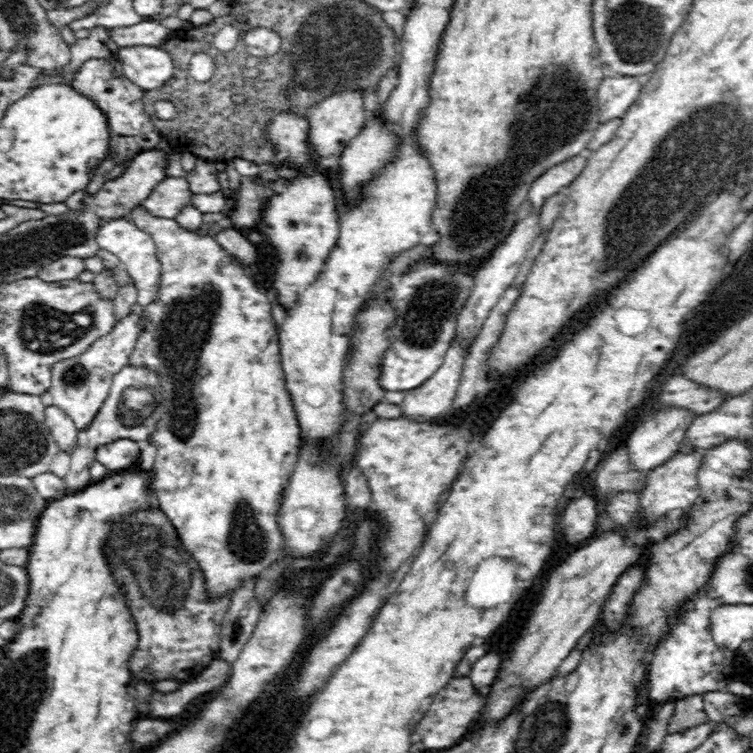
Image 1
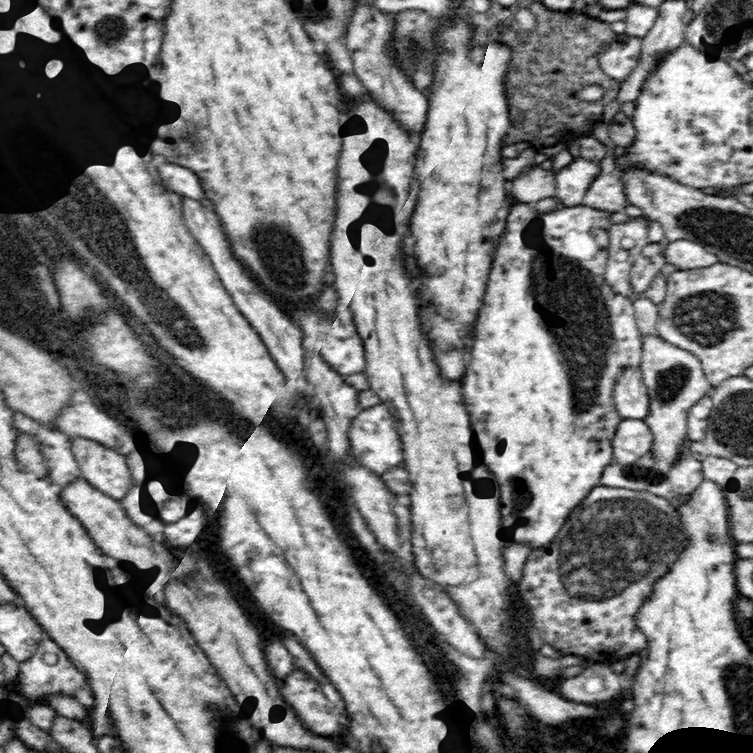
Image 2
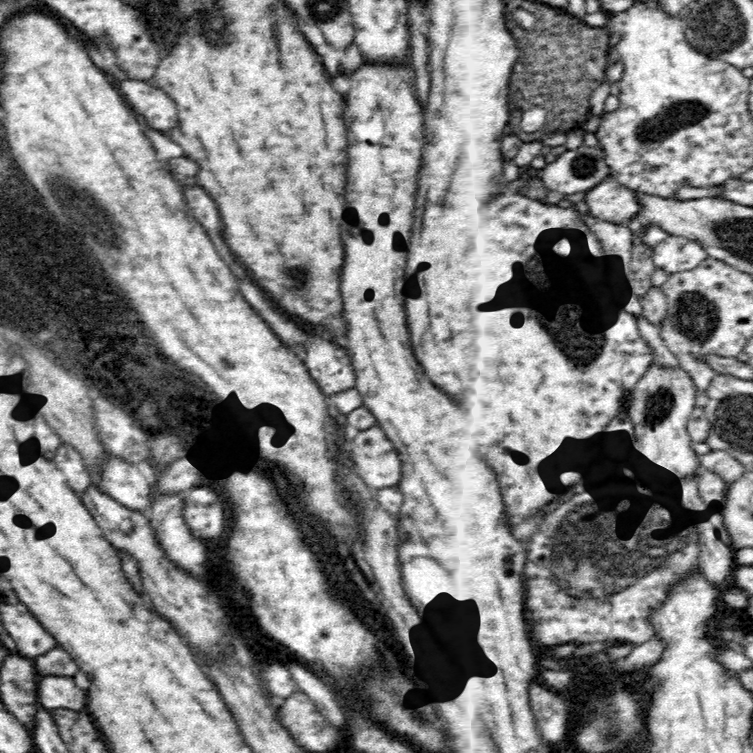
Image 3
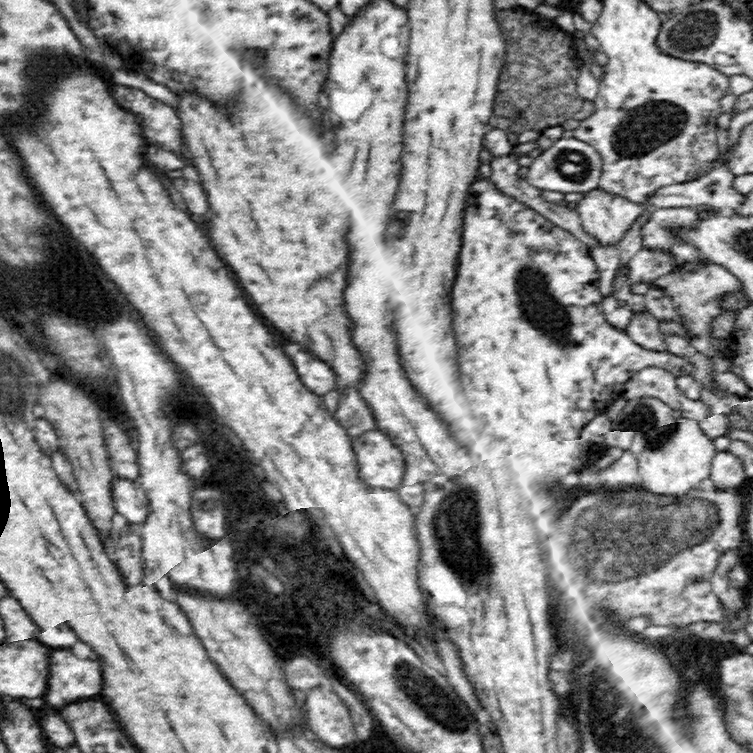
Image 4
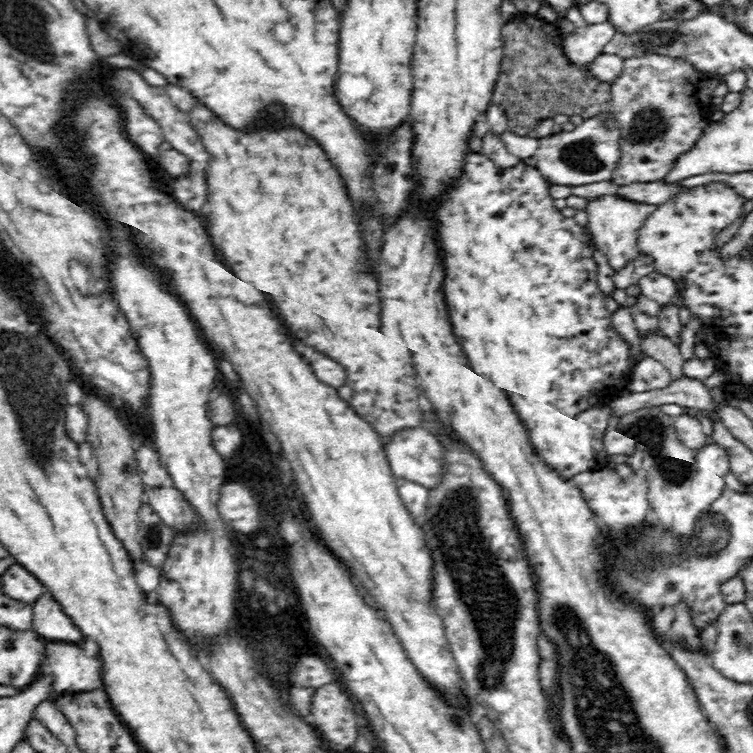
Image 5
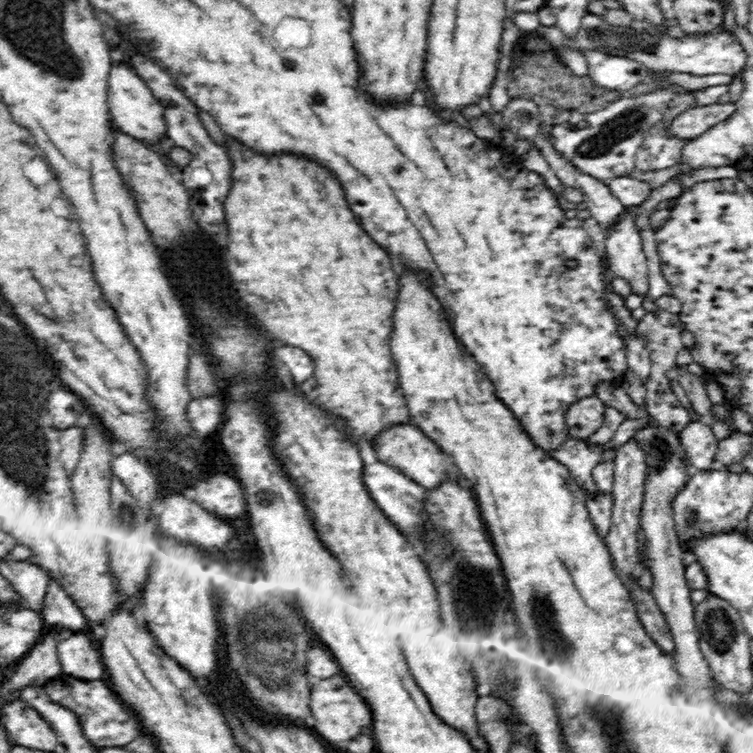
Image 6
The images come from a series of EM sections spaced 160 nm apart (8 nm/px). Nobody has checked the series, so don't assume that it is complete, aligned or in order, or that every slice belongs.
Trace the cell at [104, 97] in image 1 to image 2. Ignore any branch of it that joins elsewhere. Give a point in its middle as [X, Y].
[669, 33]

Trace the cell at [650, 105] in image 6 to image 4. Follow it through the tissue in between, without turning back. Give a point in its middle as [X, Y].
[570, 166]

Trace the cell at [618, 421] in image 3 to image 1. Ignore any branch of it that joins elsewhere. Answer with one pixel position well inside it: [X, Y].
[122, 455]

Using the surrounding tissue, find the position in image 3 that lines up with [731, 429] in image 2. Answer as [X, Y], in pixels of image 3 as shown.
[724, 430]

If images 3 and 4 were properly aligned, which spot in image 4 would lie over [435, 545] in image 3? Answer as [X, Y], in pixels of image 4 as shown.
[451, 540]

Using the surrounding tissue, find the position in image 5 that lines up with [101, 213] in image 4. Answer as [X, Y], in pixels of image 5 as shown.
[93, 193]

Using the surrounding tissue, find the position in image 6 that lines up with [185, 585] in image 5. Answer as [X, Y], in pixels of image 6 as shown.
[179, 574]

